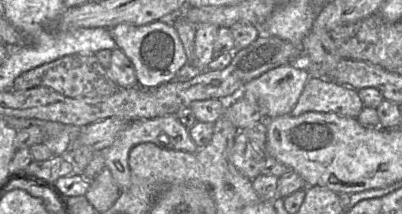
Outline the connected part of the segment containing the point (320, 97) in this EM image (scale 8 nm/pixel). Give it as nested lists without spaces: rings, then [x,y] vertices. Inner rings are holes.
[[[310,77],[290,115],[296,117],[306,112],[332,112],[357,119],[364,107],[358,91],[353,87]]]

